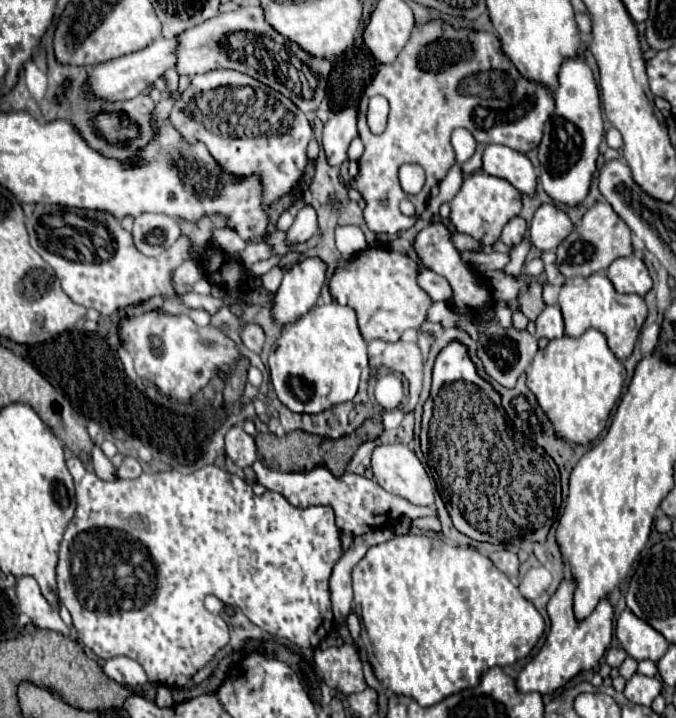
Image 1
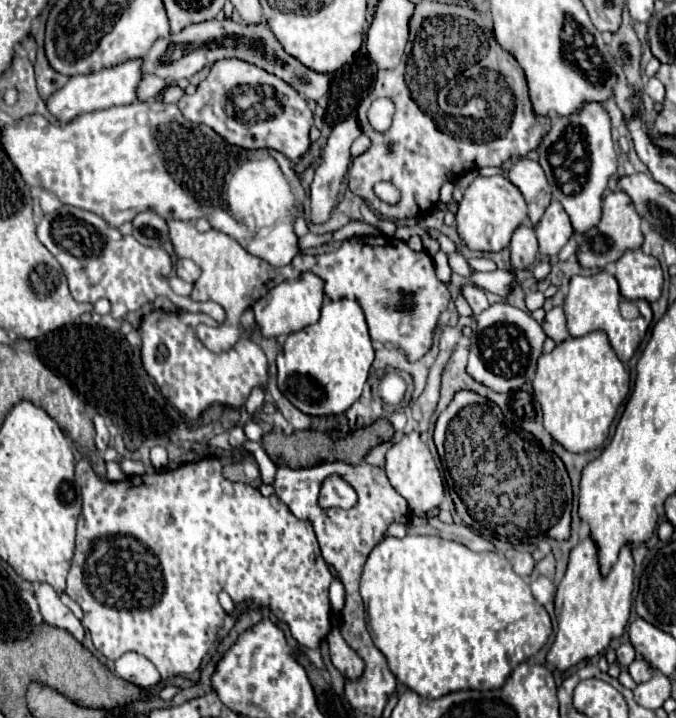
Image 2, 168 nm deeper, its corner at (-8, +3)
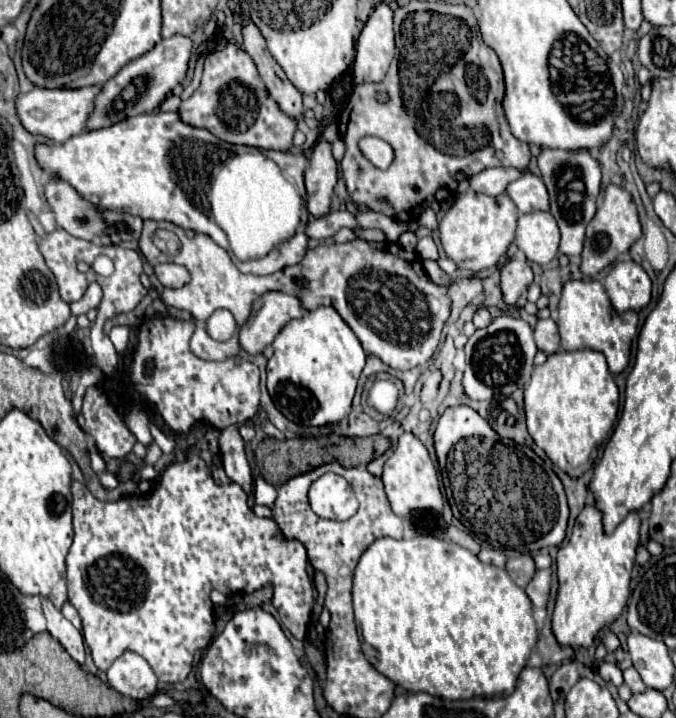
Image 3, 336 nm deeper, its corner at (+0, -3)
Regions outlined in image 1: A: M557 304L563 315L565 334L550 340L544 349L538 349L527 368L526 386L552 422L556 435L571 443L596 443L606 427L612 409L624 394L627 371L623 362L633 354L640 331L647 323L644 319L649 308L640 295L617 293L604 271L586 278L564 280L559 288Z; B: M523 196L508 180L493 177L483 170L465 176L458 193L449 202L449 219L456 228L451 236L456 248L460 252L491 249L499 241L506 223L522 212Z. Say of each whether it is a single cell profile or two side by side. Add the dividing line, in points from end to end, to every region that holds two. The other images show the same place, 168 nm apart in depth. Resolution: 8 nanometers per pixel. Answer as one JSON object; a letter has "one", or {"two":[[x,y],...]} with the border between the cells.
{"A":{"two":[[565,334],[578,336],[588,328],[596,328],[605,337],[611,352],[623,361]]},"B":{"two":[[456,232],[473,236],[482,243],[484,248]]}}

